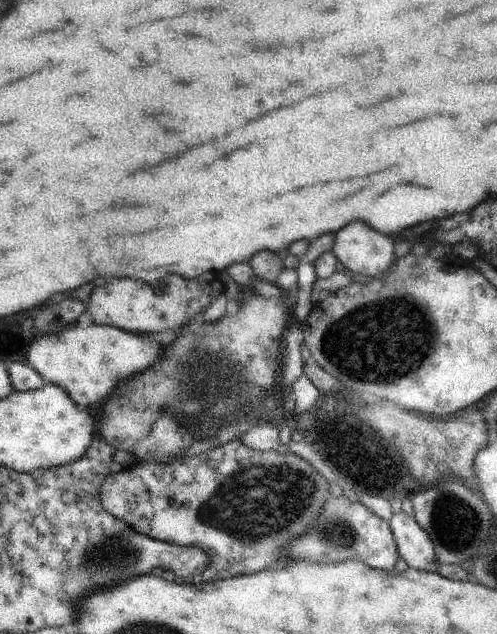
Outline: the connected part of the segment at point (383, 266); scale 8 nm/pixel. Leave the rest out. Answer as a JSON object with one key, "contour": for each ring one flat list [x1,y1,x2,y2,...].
{"contour":[[358,220,336,232,332,252,355,275,374,279,388,272,396,261,395,242,393,237,380,234]]}

